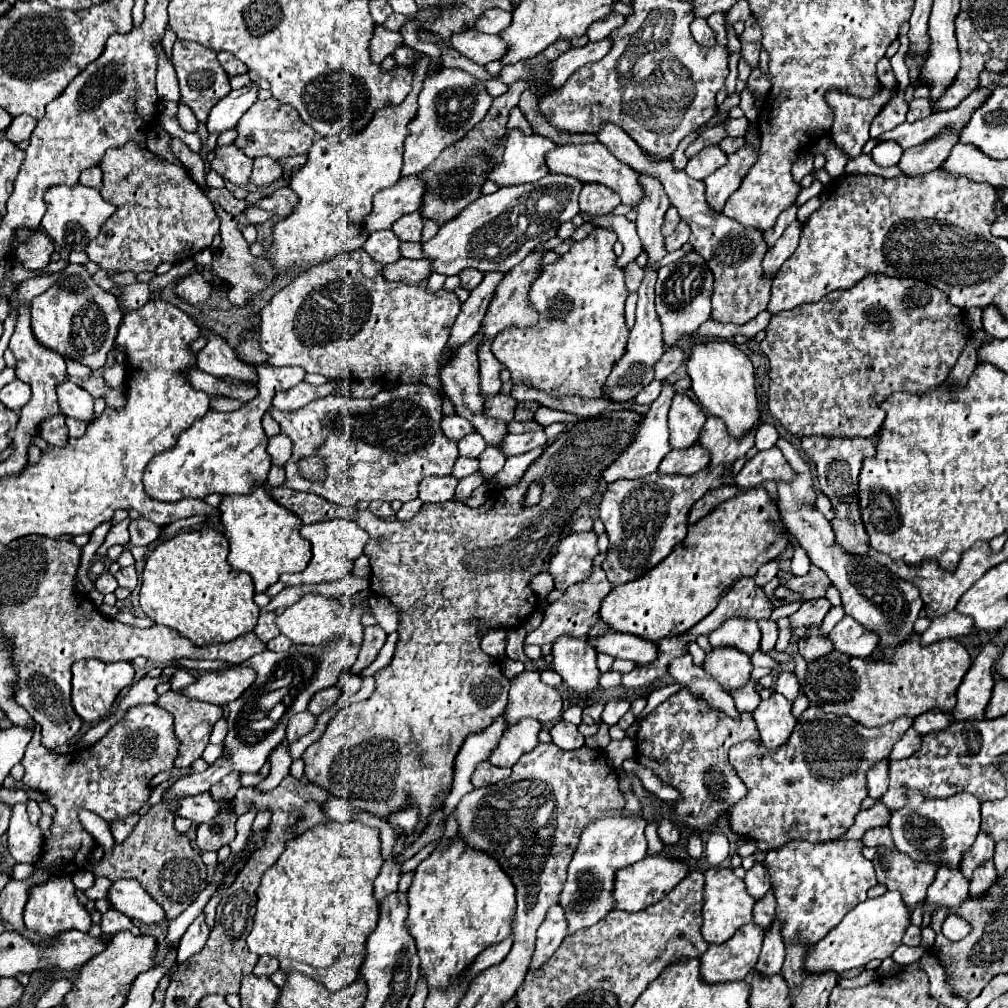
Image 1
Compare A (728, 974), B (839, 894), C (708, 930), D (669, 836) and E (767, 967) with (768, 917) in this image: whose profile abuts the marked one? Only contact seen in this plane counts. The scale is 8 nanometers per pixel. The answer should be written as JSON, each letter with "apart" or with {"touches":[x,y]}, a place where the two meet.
{"A":{"touches":[758,927]},"B":{"touches":[775,903]},"C":{"touches":[752,911]},"D":"apart","E":{"touches":[771,925]}}

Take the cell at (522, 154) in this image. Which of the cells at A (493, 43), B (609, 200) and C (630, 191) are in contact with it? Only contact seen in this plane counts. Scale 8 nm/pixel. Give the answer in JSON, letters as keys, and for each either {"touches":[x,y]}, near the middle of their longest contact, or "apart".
{"A":"apart","B":"apart","C":{"touches":[546,160]}}

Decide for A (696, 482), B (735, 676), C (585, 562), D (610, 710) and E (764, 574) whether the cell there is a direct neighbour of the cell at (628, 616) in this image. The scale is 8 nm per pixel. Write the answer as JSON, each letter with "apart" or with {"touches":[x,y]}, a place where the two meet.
{"A":{"touches":[656,564]},"B":"apart","C":"apart","D":"apart","E":{"touches":[763,564]}}

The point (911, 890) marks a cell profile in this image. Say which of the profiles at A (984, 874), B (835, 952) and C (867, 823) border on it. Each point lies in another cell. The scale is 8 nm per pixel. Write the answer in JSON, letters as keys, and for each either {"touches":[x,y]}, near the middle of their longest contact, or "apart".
{"A":"apart","B":{"touches":[901,898]},"C":"apart"}

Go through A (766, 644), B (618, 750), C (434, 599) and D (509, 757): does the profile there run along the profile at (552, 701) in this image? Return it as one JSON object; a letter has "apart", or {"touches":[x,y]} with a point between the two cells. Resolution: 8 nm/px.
{"A":"apart","B":"apart","C":{"touches":[507,697]},"D":{"touches":[527,717]}}

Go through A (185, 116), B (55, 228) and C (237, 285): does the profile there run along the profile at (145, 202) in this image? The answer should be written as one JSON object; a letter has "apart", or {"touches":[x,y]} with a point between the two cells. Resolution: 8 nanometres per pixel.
{"A":"apart","B":{"touches":[106,220]},"C":{"touches":[218,217]}}

